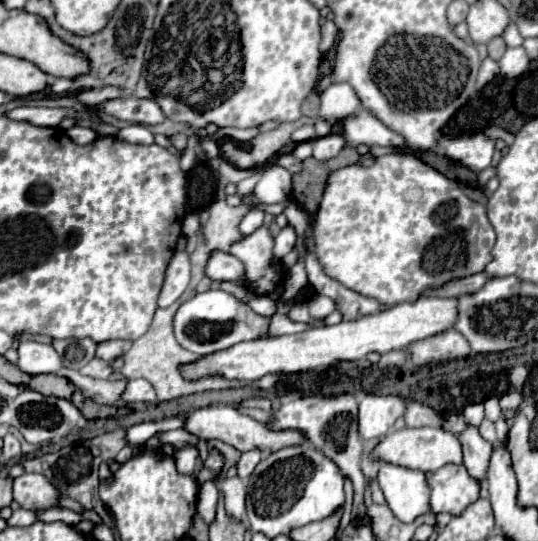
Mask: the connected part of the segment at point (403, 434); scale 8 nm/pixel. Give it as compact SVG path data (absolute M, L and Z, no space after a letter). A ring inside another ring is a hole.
M404 427L400 431L392 431L382 439L374 455L382 461L390 461L394 465L402 465L410 469L420 469L424 473L432 473L434 469L440 469L446 463L462 463L460 441L454 437L454 433L442 427L420 427L420 429Z

